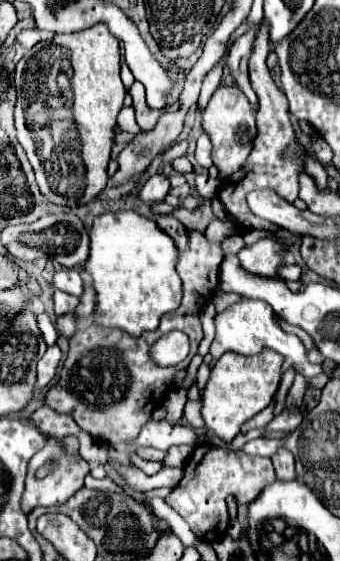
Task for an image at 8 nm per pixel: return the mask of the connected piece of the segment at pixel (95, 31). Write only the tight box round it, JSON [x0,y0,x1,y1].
[16,24,126,208]

